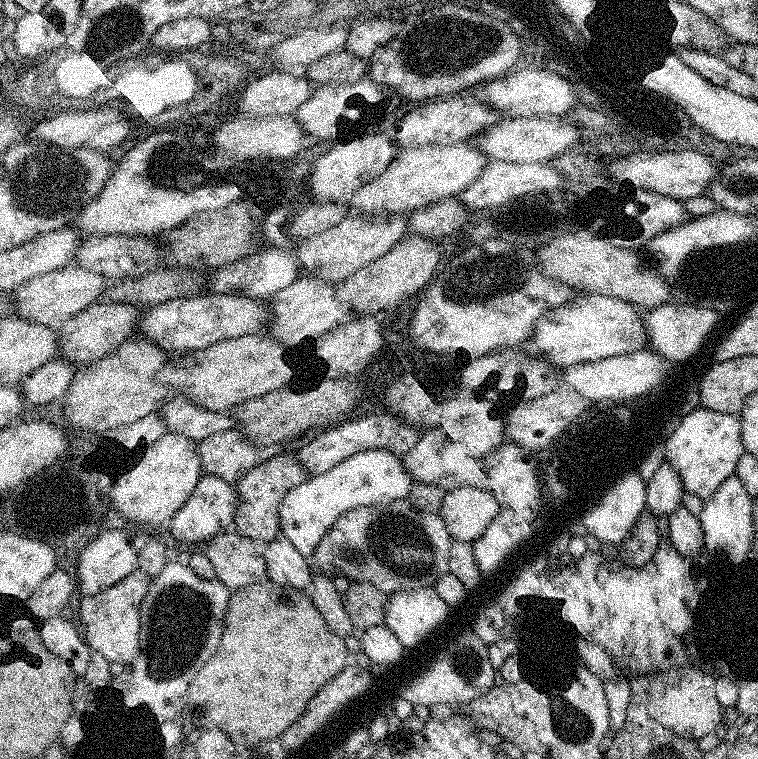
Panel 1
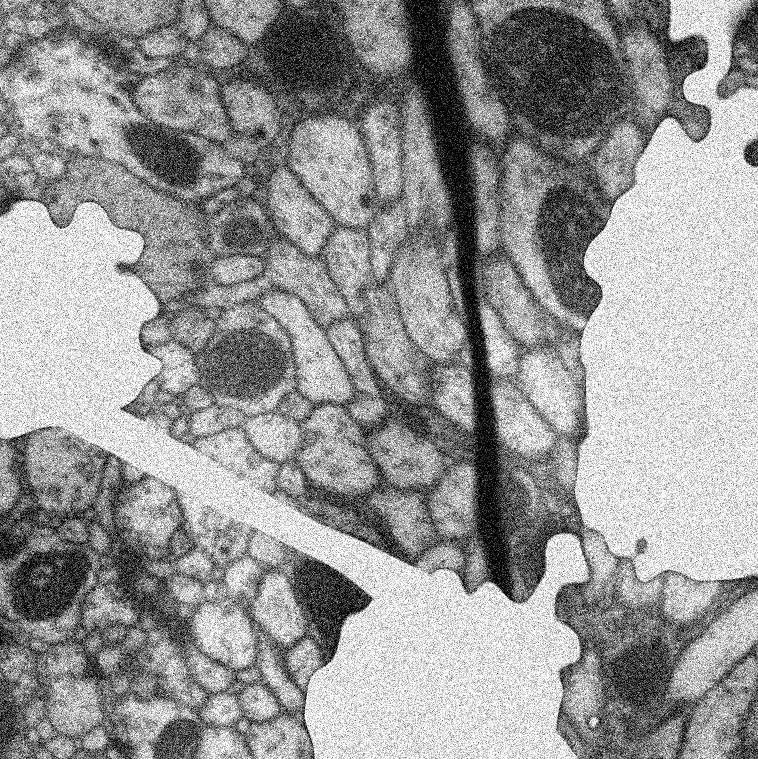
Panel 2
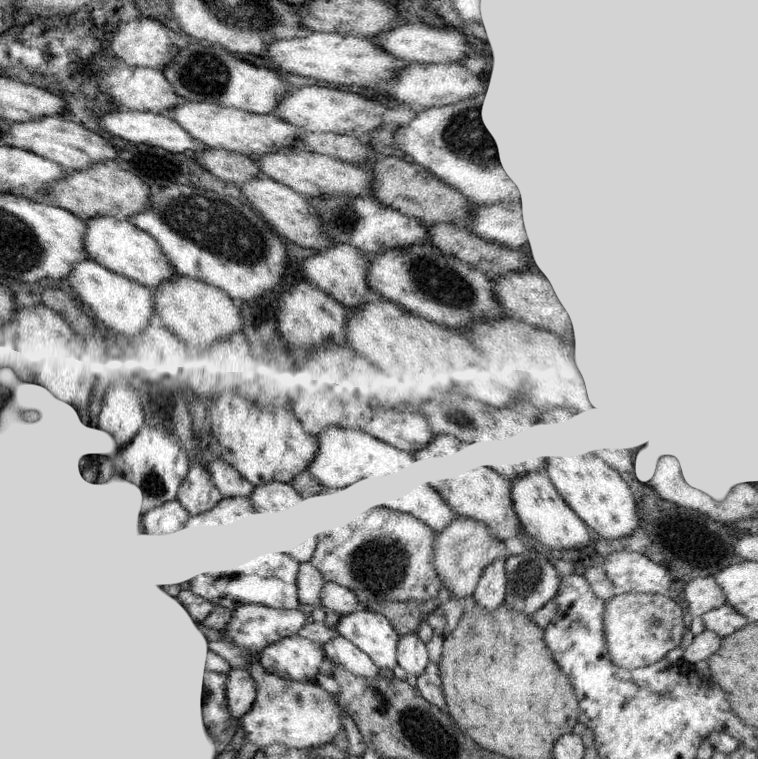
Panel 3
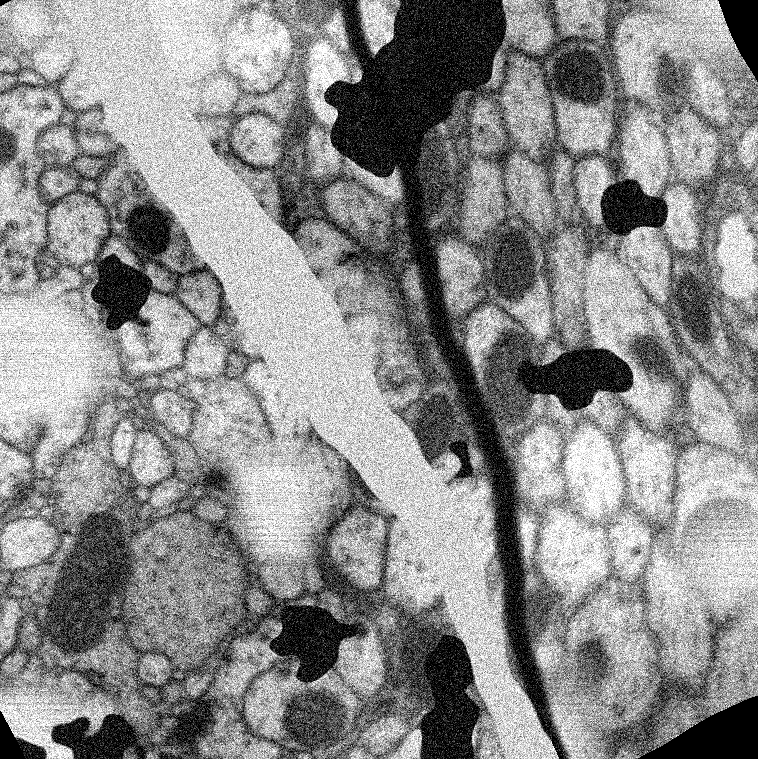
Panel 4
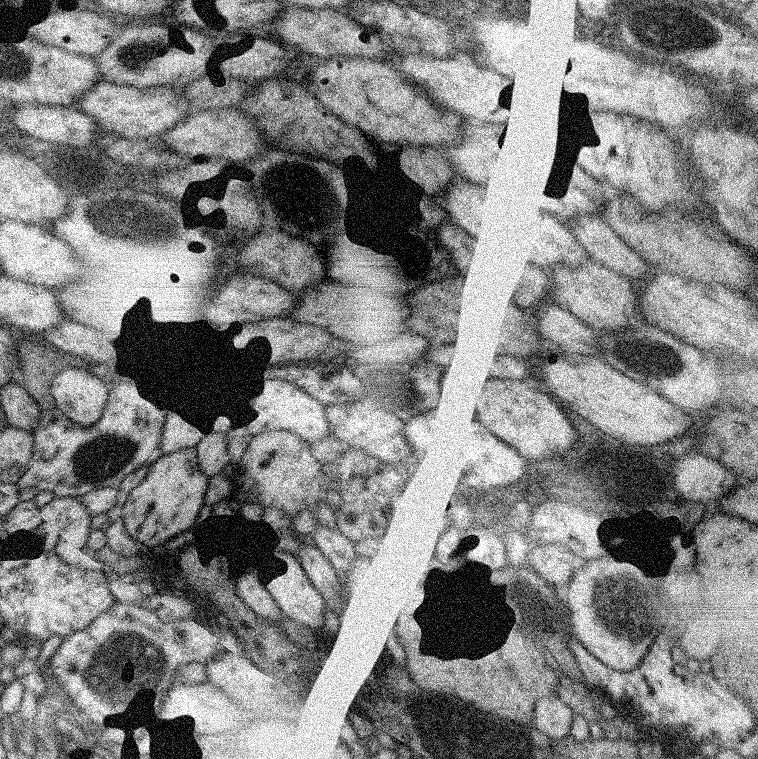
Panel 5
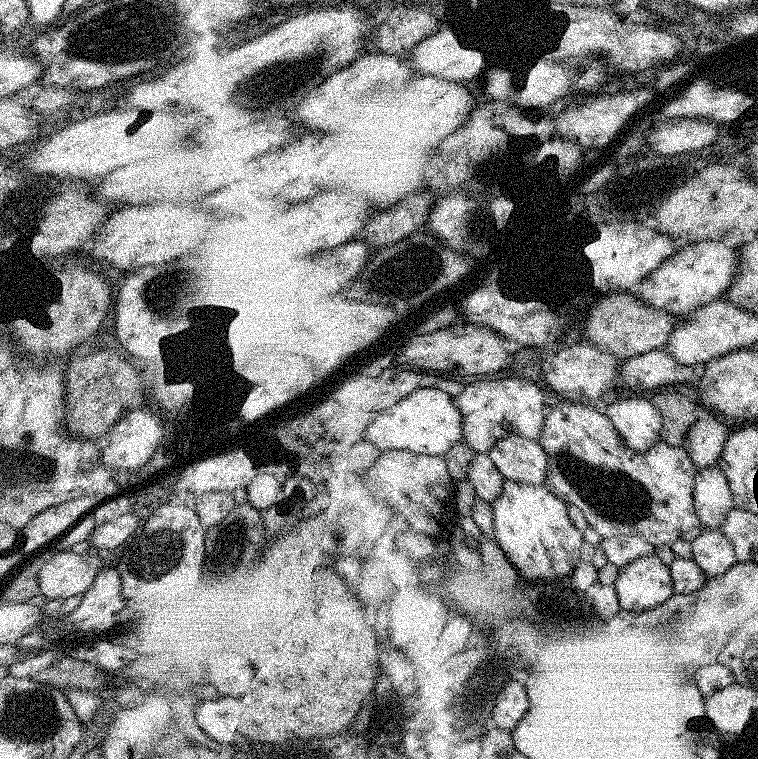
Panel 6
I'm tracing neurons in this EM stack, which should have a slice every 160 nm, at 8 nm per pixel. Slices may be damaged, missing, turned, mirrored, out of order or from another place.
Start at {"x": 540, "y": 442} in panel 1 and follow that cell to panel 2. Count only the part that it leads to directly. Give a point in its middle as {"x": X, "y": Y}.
{"x": 400, "y": 505}

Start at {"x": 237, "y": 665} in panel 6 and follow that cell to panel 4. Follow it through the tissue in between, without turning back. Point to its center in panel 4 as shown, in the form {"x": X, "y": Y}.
{"x": 155, "y": 669}

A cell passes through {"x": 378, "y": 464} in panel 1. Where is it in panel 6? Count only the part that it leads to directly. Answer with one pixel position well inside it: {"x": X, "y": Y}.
{"x": 424, "y": 424}

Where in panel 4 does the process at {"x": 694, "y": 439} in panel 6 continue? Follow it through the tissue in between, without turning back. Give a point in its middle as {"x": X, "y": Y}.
{"x": 218, "y": 96}

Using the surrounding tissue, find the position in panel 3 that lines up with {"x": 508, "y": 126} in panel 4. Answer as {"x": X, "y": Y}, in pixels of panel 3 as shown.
{"x": 191, "y": 139}

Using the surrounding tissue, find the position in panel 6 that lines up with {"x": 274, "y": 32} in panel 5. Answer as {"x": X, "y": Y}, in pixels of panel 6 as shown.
{"x": 465, "y": 65}

